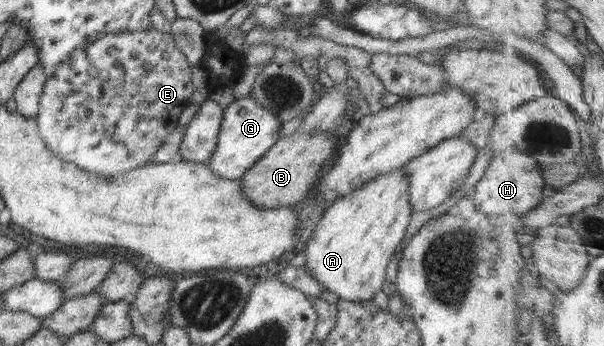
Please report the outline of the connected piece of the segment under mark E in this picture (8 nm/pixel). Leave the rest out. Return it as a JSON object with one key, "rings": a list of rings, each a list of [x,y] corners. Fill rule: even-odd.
{"rings":[[[147,29],[144,31],[119,31],[117,34],[109,33],[98,39],[93,44],[78,46],[69,55],[68,61],[53,71],[53,76],[46,81],[43,87],[38,105],[38,115],[36,121],[38,131],[44,143],[61,160],[76,164],[81,170],[93,172],[101,176],[121,176],[129,170],[151,162],[152,156],[162,143],[168,138],[169,133],[178,125],[179,116],[192,102],[192,66],[186,56],[179,50],[171,34],[163,33],[157,29]],[[97,58],[105,60],[109,68],[113,68],[112,74],[97,74]]]}

